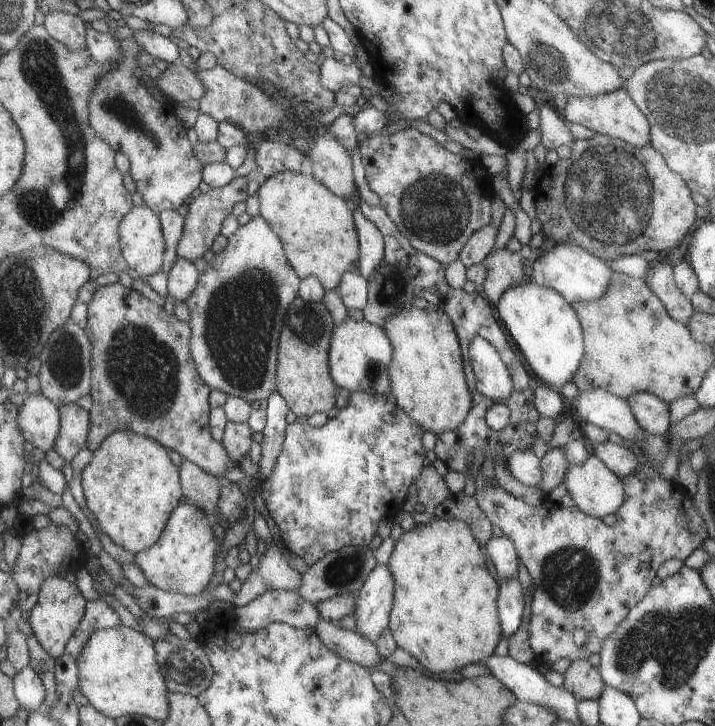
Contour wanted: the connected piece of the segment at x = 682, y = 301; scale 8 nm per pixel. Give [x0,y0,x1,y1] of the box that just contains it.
[645,259,695,323]

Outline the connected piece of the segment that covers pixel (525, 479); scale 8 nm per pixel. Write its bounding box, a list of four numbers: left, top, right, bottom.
[506,449,545,487]

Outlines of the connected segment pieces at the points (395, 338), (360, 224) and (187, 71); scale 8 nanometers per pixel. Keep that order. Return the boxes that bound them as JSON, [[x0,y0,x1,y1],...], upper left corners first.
[[384,296,473,435],[352,207,385,280],[156,61,206,104]]

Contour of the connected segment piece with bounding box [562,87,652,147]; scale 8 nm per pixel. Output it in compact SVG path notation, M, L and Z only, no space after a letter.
M624 87L596 96L568 97L566 107L562 110L565 120L579 123L597 134L610 135L622 139L635 147L646 146L650 142L652 127L641 107L634 102L632 95Z

